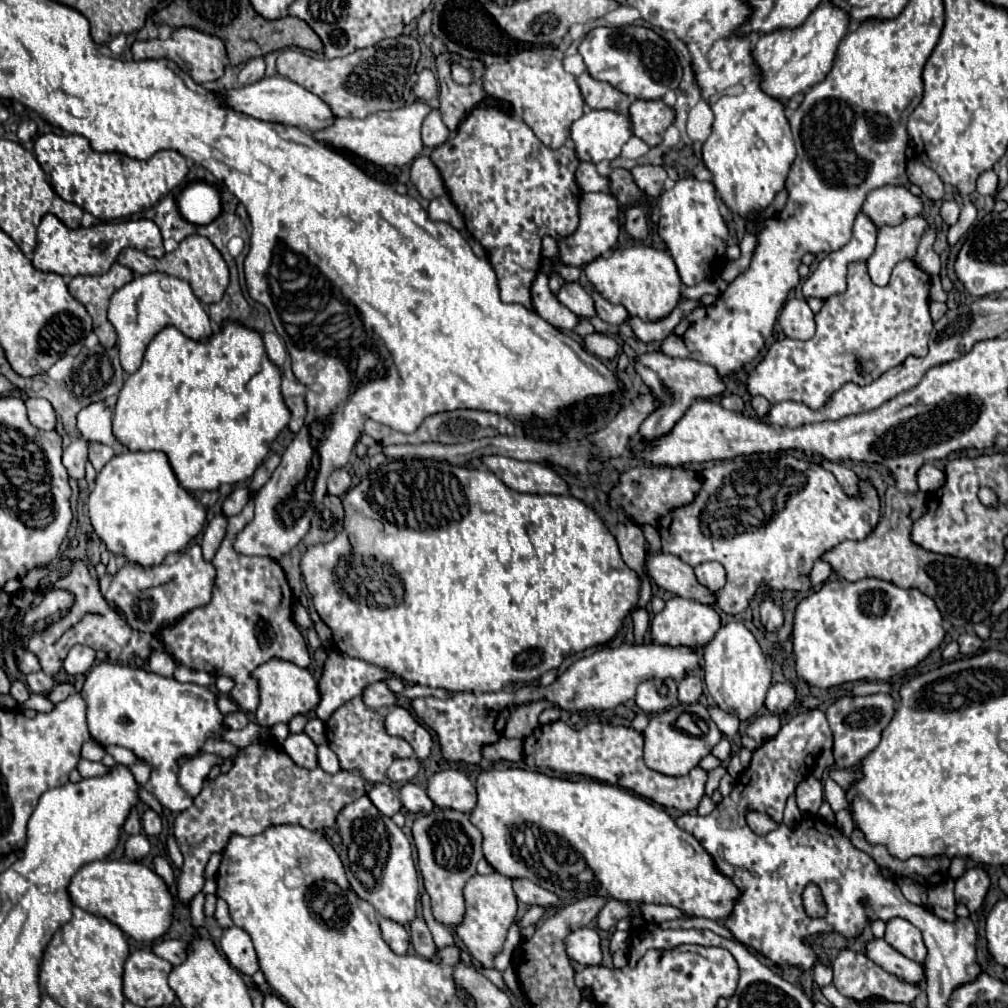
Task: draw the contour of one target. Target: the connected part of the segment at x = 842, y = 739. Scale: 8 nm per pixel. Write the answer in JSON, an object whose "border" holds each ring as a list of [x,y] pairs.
{"border":[[[887,693],[877,695],[865,695],[865,697],[843,697],[829,705],[827,721],[833,731],[833,755],[835,755],[835,767],[839,769],[851,769],[859,765],[863,757],[867,757],[881,741],[883,729],[889,725],[889,721],[895,715],[895,699]]]}

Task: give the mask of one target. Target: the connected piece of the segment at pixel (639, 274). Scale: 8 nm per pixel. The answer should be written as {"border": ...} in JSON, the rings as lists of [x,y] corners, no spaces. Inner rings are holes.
{"border":[[[633,245],[627,249],[615,249],[609,257],[597,257],[583,265],[583,273],[597,293],[609,303],[623,305],[631,315],[641,319],[661,319],[669,315],[681,297],[679,273],[667,251],[657,251],[647,245]]]}

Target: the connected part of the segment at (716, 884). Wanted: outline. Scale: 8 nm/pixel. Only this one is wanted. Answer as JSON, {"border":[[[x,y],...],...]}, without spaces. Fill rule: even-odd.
{"border":[[[491,769],[481,771],[475,781],[477,803],[469,813],[471,823],[483,833],[483,855],[489,865],[511,879],[529,879],[553,891],[563,903],[601,895],[619,901],[661,903],[685,911],[689,917],[725,919],[735,903],[735,887],[715,871],[711,857],[699,841],[679,829],[675,821],[643,797],[593,779],[561,779],[529,769]]]}

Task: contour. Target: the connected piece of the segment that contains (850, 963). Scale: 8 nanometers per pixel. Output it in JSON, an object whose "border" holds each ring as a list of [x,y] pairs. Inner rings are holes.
{"border":[[[841,949],[837,959],[833,961],[833,985],[837,987],[837,991],[841,995],[851,997],[851,999],[867,999],[867,995],[875,995],[875,997],[881,997],[887,1001],[911,1003],[921,993],[919,983],[903,981],[897,975],[883,971],[879,965],[875,965],[871,959],[867,959],[867,955],[855,953],[851,949]]]}

